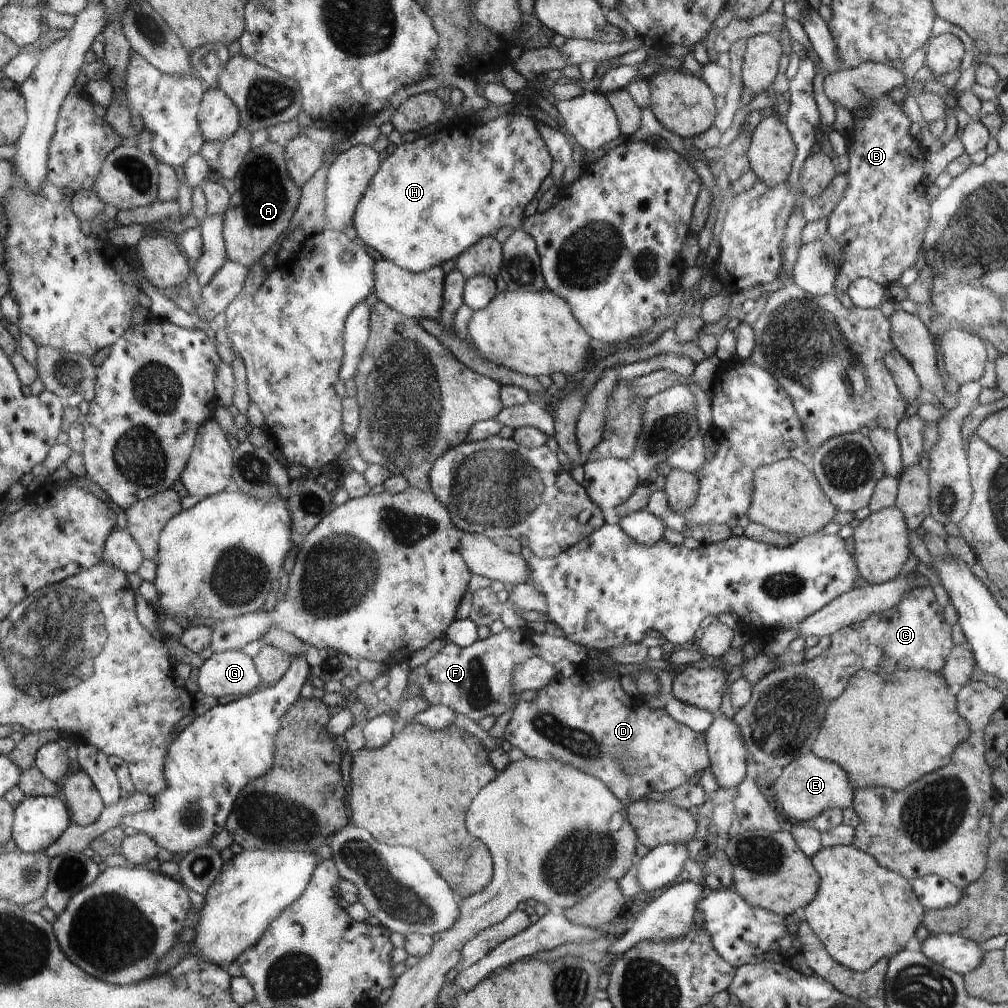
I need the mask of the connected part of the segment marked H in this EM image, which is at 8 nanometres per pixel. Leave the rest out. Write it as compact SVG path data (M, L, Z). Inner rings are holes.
M510 112L506 114L506 116L502 115L499 118L494 118L494 120L488 120L488 122L467 123L466 126L456 128L454 131L441 128L436 133L420 136L418 140L414 140L412 143L404 142L399 146L391 147L386 154L384 162L380 164L378 172L374 174L370 185L366 188L366 192L364 192L358 204L353 227L356 229L358 237L360 237L367 246L374 248L374 250L382 254L384 259L394 261L399 268L406 269L409 272L424 273L435 268L437 265L442 265L443 262L449 260L456 262L459 257L467 250L470 250L473 245L479 243L480 240L493 236L503 227L509 227L513 232L522 227L524 208L526 208L528 202L536 196L538 188L542 186L544 178L550 174L550 168L552 168L550 150L546 148L547 144L544 144L544 142L539 128L536 128L536 124L534 124L534 119L530 120L530 118L528 118L528 113L516 115Z

